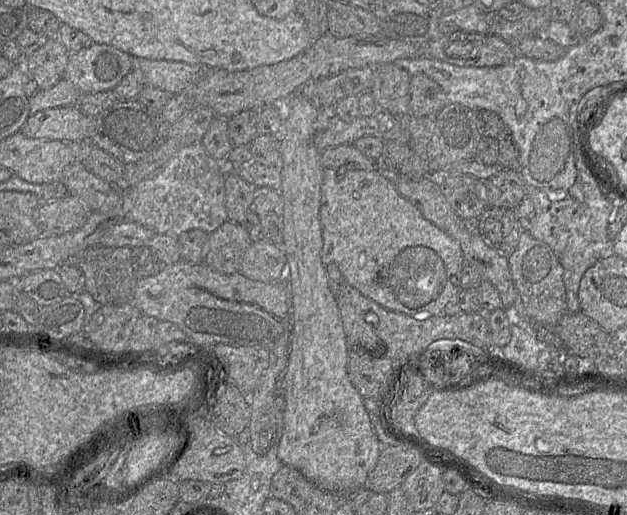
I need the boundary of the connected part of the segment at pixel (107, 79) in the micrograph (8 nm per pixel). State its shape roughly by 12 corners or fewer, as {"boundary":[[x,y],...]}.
{"boundary":[[91,43],[69,54],[64,78],[84,94],[112,90],[134,57]]}

